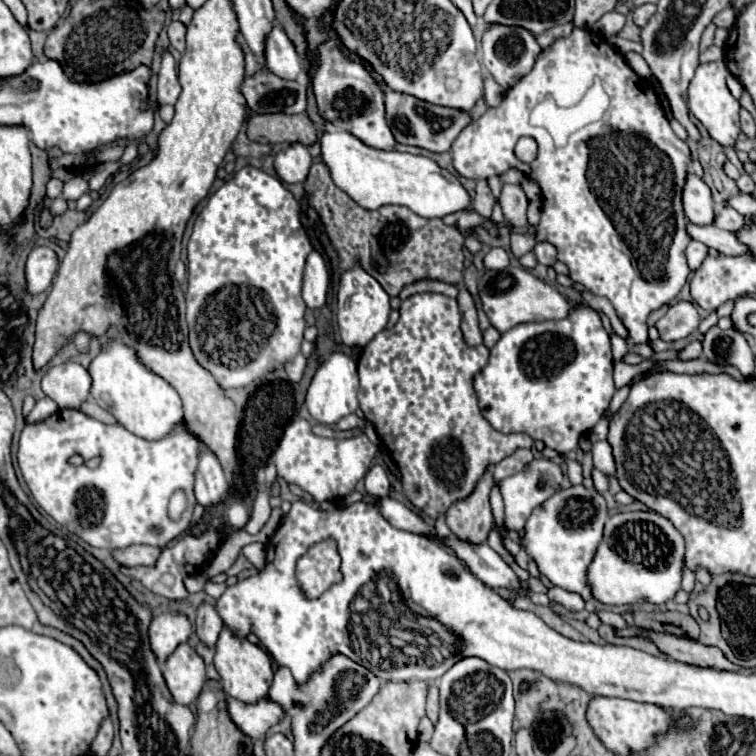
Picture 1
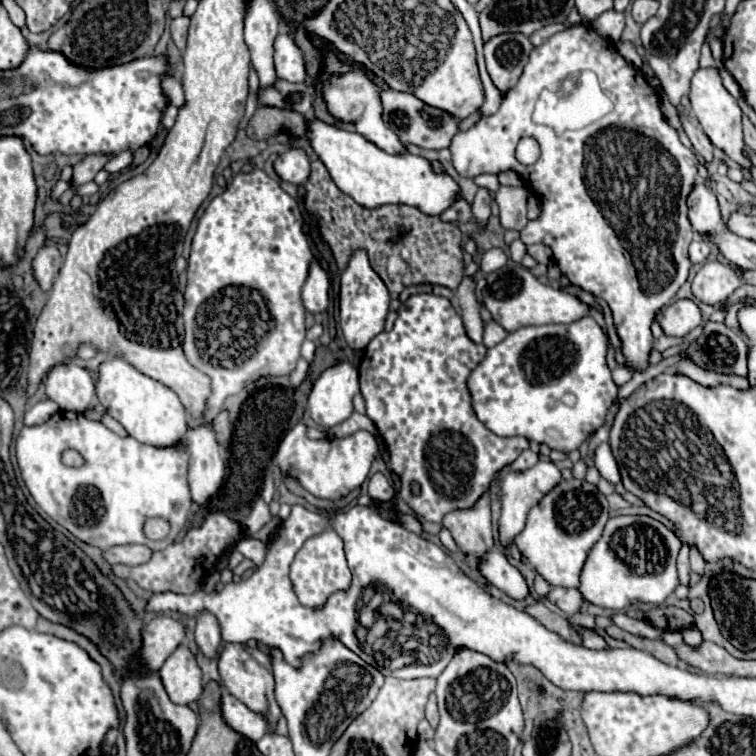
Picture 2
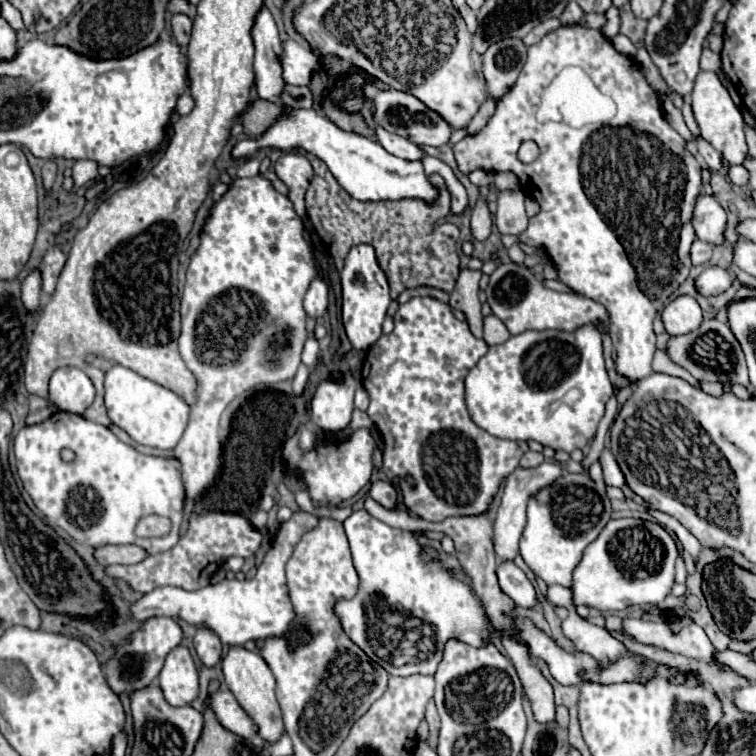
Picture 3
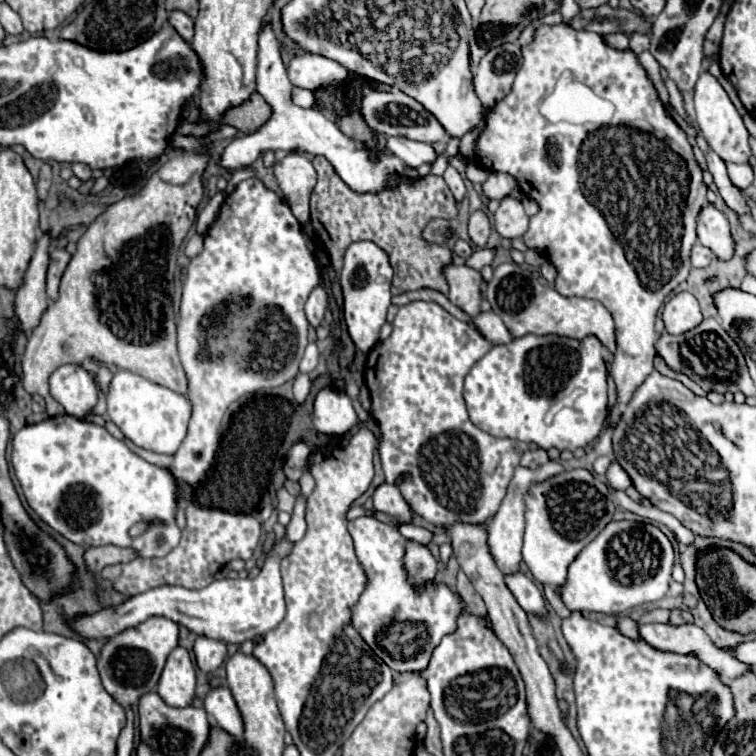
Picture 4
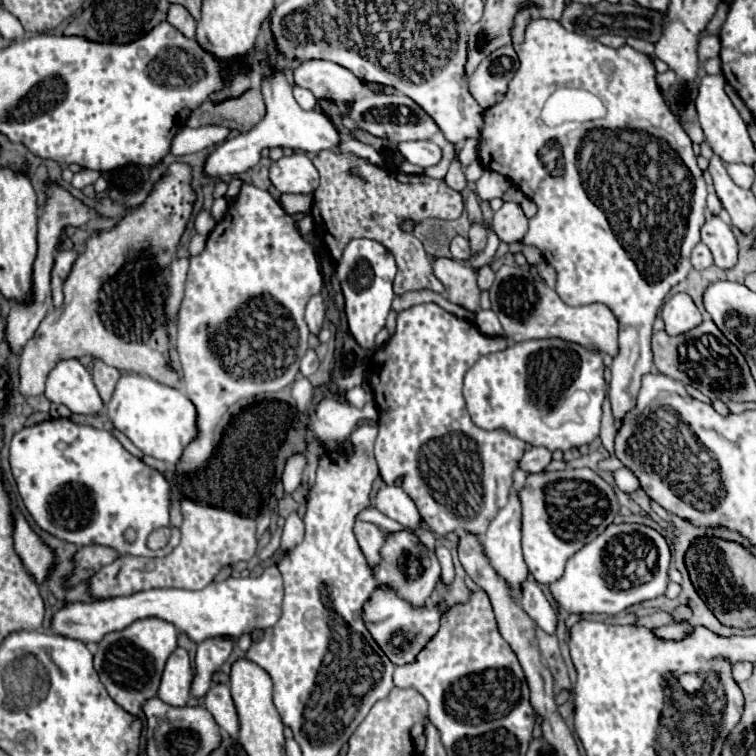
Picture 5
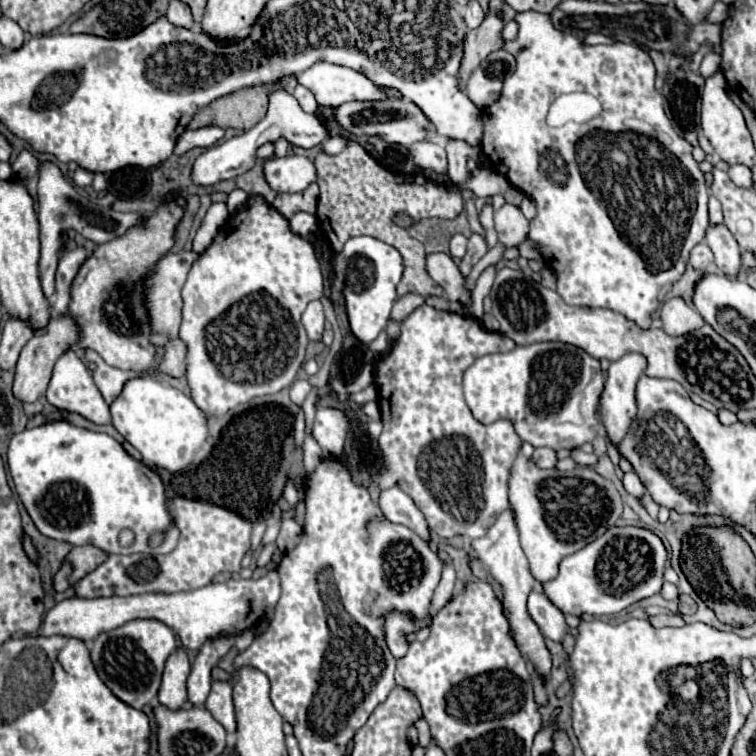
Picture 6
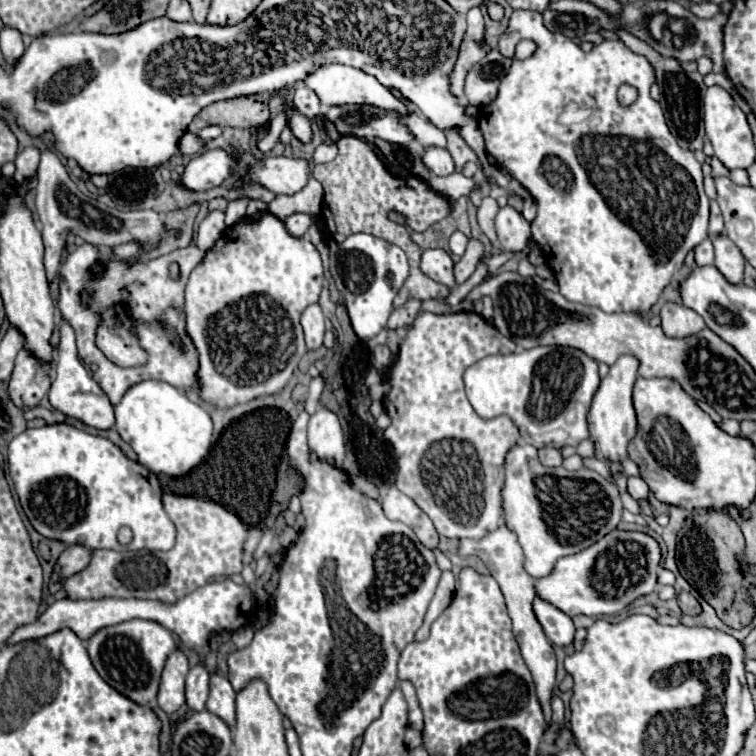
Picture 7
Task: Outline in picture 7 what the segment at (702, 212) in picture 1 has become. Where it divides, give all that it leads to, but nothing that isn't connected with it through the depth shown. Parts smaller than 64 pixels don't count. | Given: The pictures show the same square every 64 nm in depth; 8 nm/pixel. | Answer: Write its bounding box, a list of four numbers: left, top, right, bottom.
[710,234,744,284]

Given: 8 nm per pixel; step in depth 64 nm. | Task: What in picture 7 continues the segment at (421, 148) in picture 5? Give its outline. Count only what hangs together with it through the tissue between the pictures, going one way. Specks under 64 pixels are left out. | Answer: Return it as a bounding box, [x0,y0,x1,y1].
[422,146,454,176]

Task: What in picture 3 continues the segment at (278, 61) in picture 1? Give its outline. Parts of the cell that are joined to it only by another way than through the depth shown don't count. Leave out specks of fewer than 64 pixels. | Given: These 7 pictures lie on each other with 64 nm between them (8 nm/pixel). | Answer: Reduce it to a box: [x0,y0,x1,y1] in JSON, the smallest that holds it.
[280,40,322,86]

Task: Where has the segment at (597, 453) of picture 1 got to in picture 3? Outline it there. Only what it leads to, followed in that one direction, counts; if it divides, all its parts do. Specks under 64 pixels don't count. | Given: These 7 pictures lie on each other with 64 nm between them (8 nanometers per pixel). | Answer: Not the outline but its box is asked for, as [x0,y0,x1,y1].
[600,448,626,488]

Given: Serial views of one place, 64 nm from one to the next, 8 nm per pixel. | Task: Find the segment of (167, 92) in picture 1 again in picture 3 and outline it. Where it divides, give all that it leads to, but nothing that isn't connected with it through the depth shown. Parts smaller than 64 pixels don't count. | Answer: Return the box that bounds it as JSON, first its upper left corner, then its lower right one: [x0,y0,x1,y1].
[176,92,194,116]

